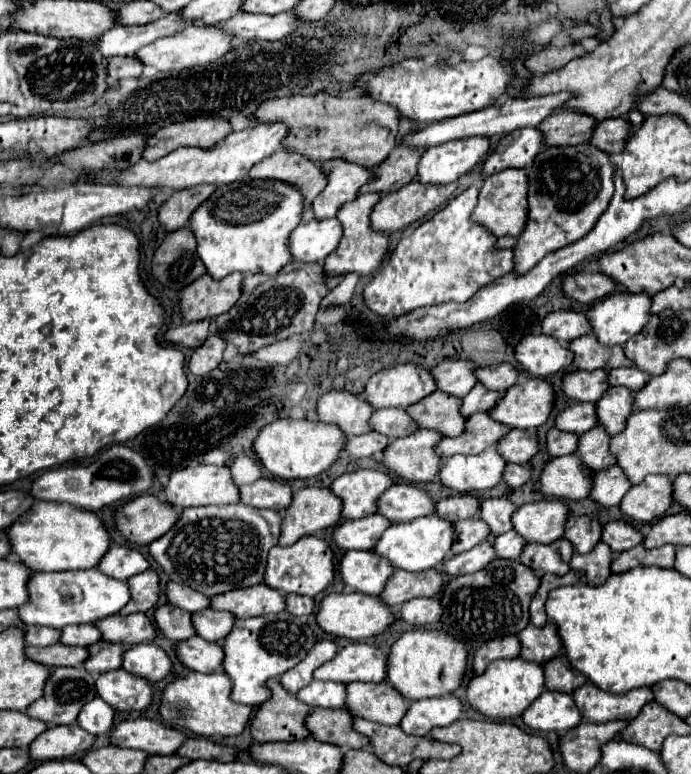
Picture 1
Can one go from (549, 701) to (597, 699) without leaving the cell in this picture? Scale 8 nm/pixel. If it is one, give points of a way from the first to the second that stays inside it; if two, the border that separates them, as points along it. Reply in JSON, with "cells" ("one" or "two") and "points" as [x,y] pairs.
{"cells":"two","points":[[573,693],[576,706],[580,709],[583,721]]}

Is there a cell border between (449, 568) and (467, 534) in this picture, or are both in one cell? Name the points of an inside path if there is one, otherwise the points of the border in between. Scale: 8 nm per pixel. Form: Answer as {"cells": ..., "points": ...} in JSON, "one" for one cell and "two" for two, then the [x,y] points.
{"cells":"two","points":[[450,556],[470,551],[472,550],[472,548],[479,546],[482,542],[485,542],[487,540]]}

